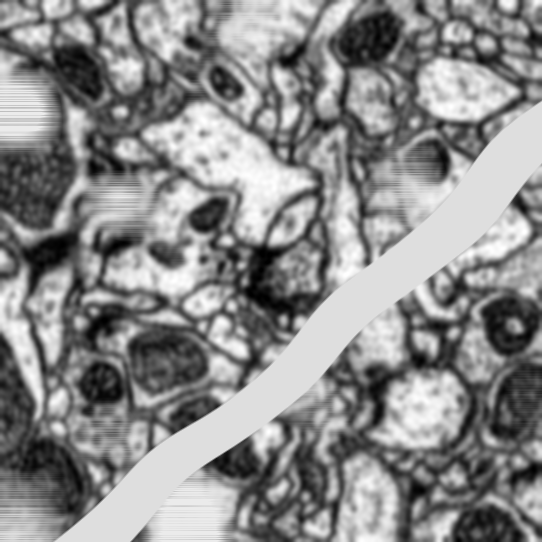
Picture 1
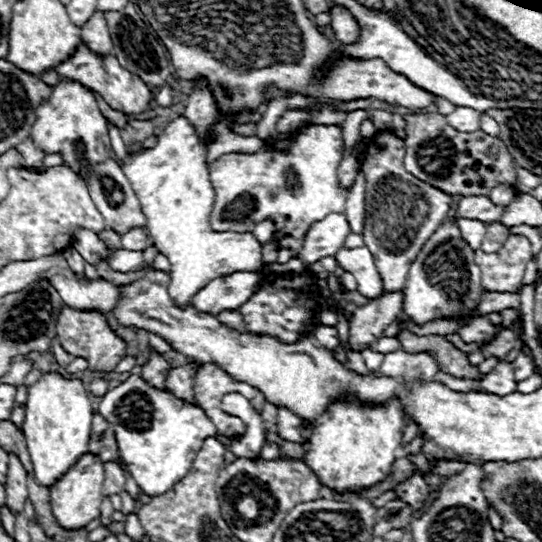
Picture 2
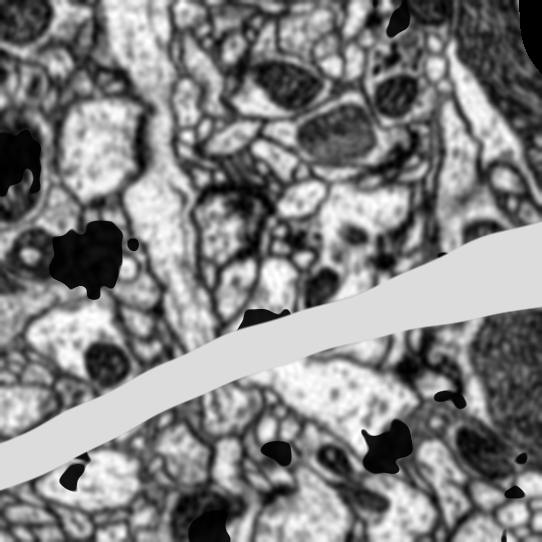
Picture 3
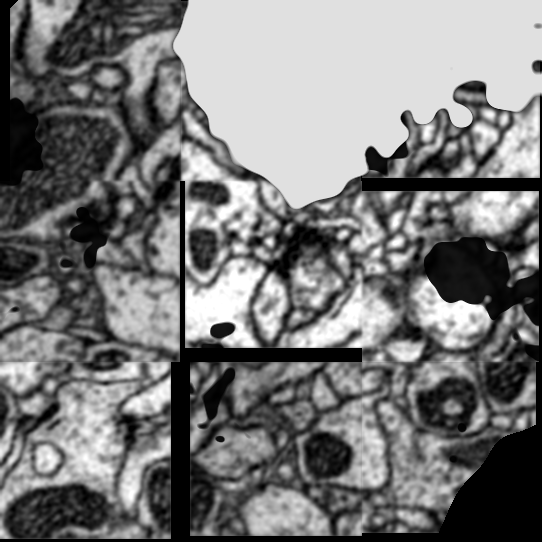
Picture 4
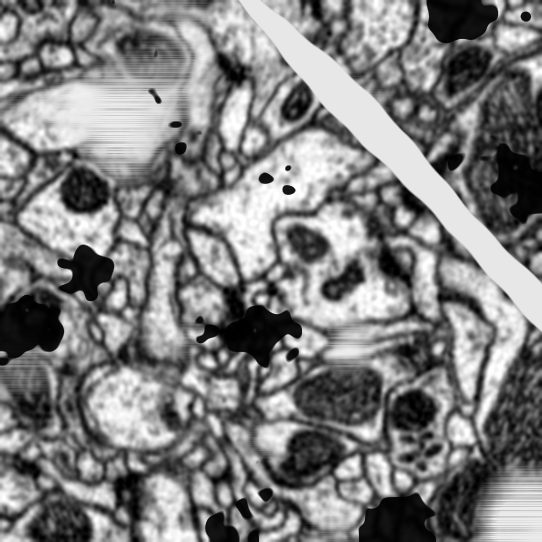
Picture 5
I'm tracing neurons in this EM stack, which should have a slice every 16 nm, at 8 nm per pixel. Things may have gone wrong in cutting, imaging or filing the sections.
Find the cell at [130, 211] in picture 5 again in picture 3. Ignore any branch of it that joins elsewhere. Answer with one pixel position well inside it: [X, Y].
[149, 349]

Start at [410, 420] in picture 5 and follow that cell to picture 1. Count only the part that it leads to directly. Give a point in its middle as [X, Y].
[98, 417]

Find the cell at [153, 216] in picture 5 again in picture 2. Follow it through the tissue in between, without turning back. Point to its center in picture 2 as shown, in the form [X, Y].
[157, 342]

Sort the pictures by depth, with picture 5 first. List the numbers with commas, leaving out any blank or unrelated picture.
5, 4, 1, 2, 3

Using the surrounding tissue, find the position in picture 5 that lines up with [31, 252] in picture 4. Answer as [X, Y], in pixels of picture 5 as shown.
[455, 96]

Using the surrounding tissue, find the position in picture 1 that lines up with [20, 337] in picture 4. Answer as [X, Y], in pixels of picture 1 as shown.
[144, 31]

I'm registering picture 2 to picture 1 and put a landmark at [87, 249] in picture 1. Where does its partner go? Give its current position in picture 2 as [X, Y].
[309, 105]

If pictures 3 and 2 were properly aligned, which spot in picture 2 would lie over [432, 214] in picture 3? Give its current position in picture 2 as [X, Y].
[311, 101]

